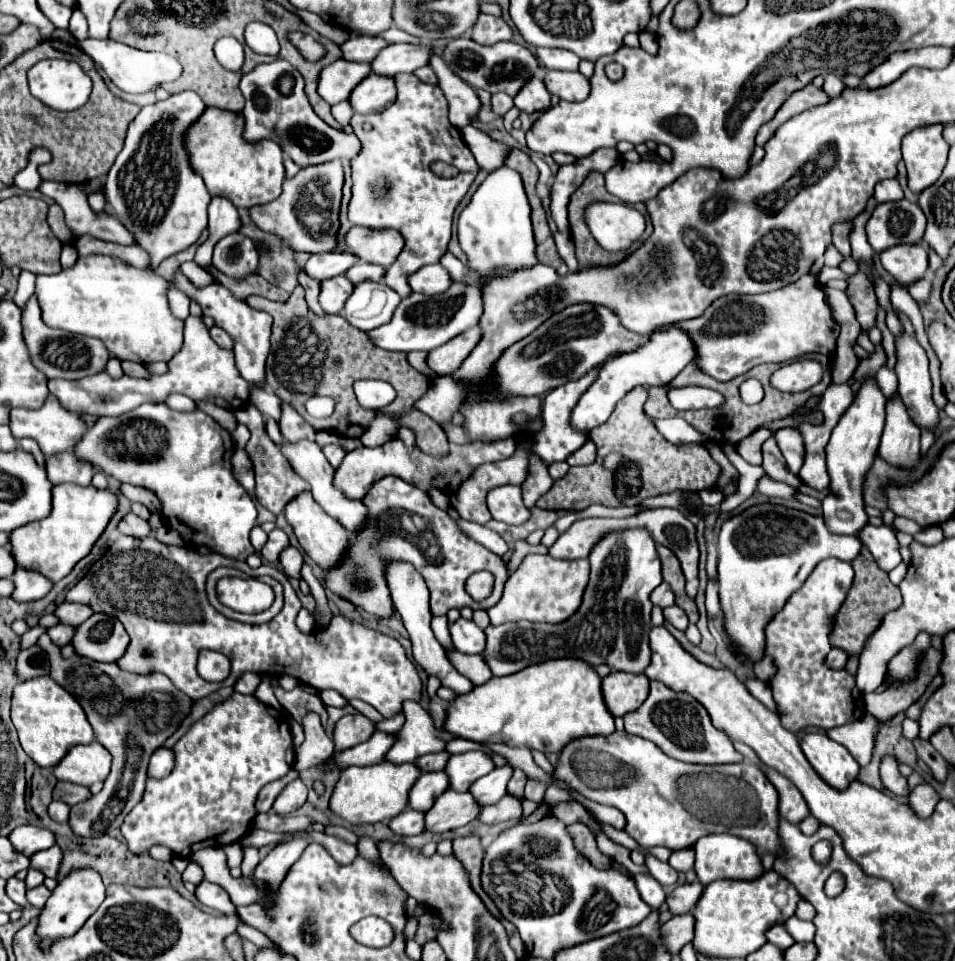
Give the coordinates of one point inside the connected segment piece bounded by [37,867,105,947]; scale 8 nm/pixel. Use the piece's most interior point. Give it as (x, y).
(76, 898)

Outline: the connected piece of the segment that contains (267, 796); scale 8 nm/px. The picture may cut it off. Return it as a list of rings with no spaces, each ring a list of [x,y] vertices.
[[[291,769],[283,779],[277,779],[277,781],[271,781],[269,785],[265,785],[265,787],[259,791],[257,801],[255,801],[257,813],[267,813],[267,811],[271,809],[273,801],[277,799],[277,795],[281,793],[281,789],[283,789],[289,781],[293,781],[293,779],[297,779],[297,777],[299,777],[299,773],[297,773],[295,769]]]

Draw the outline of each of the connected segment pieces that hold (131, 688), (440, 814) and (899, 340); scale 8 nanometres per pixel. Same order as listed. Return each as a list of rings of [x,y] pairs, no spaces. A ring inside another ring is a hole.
[[[47,633],[39,637],[37,645],[49,655],[51,679],[81,703],[95,731],[95,741],[99,741],[113,757],[111,773],[105,779],[103,789],[93,795],[89,803],[75,805],[69,815],[69,827],[75,835],[99,837],[119,829],[125,815],[141,801],[151,753],[175,733],[193,701],[185,699],[185,695],[181,695],[181,691],[177,691],[161,673],[141,677],[121,671],[117,663],[93,663],[91,659],[81,659],[79,655],[61,659],[59,647],[51,643]]]
[[[447,789],[425,813],[425,831],[445,833],[457,827],[463,827],[477,819],[479,805],[469,793],[457,793]]]
[[[903,325],[901,335],[895,337],[895,357],[897,357],[895,373],[897,373],[897,379],[899,379],[899,389],[897,391],[899,391],[901,399],[903,399],[903,403],[907,405],[911,419],[915,419],[917,427],[929,427],[929,429],[933,429],[937,425],[937,421],[939,421],[939,415],[937,415],[939,409],[937,409],[937,405],[931,399],[929,359],[927,359],[925,349],[915,339],[915,331],[907,329],[905,325]]]

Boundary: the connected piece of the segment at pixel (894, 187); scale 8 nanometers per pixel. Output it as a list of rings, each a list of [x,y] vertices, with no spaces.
[[[885,179],[885,181],[877,183],[873,197],[877,199],[877,203],[881,203],[881,201],[883,203],[885,201],[899,201],[899,199],[903,199],[903,189],[901,189],[897,179]]]

